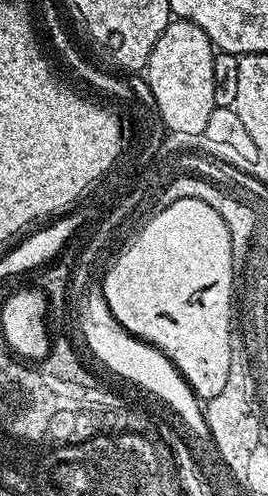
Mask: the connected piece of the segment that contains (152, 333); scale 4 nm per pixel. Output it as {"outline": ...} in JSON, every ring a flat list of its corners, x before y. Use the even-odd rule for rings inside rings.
{"outline":[[197,199,175,201,171,207,161,209,149,219,135,235,135,248,119,259,119,267,110,270,110,278,103,288,105,301,125,331,163,351,173,365,187,371,187,379,203,391,203,397,210,397,219,391,219,387,224,387,231,376,231,287,236,286,236,274,233,271,233,257,230,256,229,229,216,209]]}

